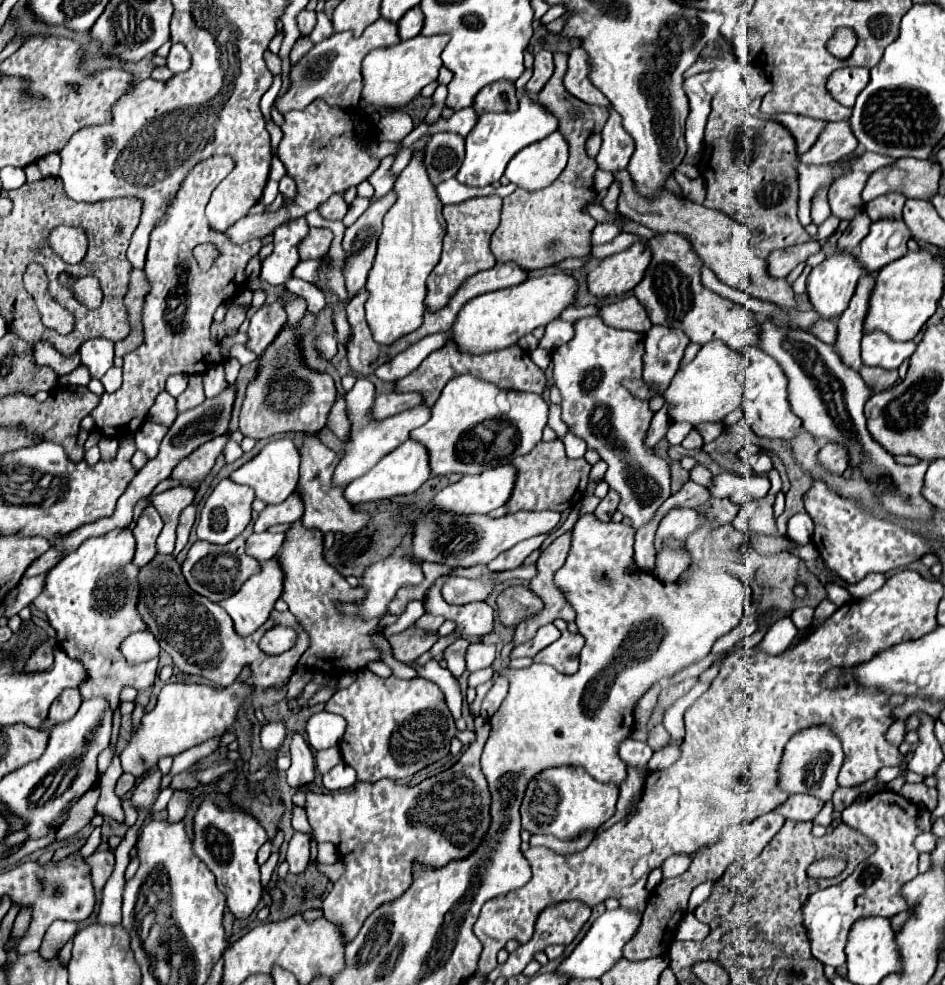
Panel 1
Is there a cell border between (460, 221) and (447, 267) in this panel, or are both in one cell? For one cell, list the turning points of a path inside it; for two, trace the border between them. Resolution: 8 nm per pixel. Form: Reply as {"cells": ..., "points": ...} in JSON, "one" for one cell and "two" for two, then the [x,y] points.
{"cells":"one","points":[[460,246]]}

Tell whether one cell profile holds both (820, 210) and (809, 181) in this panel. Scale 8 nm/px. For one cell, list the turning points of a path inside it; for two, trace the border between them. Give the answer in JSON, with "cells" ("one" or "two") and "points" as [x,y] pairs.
{"cells":"two","points":[[812,223],[811,203],[813,197],[816,195],[817,191],[821,187],[829,187]]}

